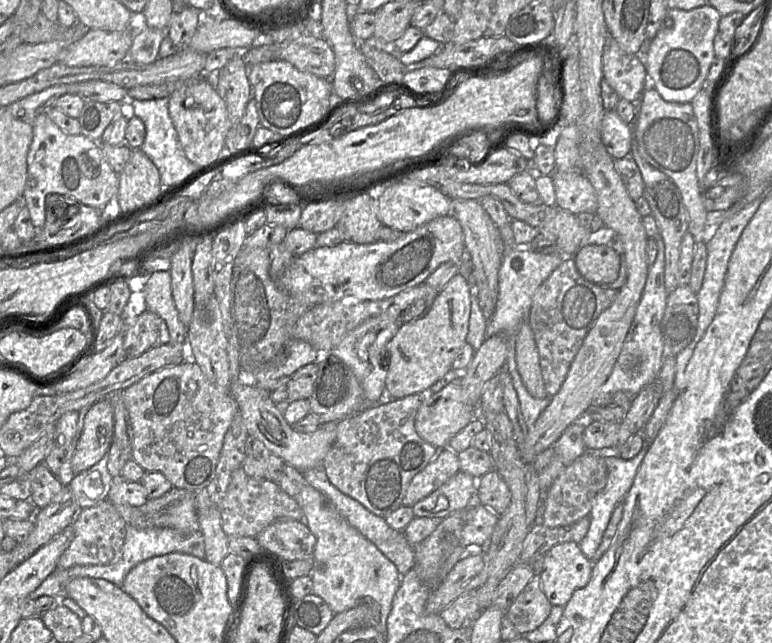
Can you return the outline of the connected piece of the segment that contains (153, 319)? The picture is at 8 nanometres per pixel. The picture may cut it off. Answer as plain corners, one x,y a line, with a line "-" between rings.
130,301
124,313
126,313
124,360
127,360
140,356
158,344
160,317
150,311
144,303

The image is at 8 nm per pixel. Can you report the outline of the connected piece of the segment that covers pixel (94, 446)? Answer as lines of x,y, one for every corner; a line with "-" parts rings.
110,398
90,405
80,435
73,439
72,470
79,474
97,464
109,452
114,439
114,407

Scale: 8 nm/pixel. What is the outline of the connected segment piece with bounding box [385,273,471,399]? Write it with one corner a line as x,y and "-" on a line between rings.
458,273
439,291
425,316
400,325
398,332
386,346
389,364
385,386
389,398
427,393
430,386
452,368
457,353
467,342
470,295
470,284

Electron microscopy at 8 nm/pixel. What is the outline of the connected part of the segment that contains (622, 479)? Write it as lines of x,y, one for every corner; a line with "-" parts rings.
644,439
640,452
631,459
623,459
617,452
604,453
607,479
604,487
596,494
590,511
590,526
578,543
584,555
592,560
608,525
612,512
629,492
636,472
647,453
650,442

